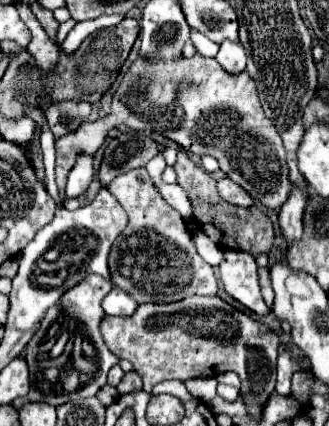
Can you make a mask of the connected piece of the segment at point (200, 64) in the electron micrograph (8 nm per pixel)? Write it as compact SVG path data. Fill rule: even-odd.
M194 54L192 58L182 56L174 62L142 62L142 58L136 58L114 92L112 112L96 122L84 122L74 134L56 140L60 202L66 200L66 176L76 158L82 152L96 154L104 144L106 132L120 124L130 130L160 132L192 154L214 156L228 178L268 208L280 208L288 200L290 180L282 138L264 116L256 84L246 72L238 76L228 74L214 58L202 54Z

